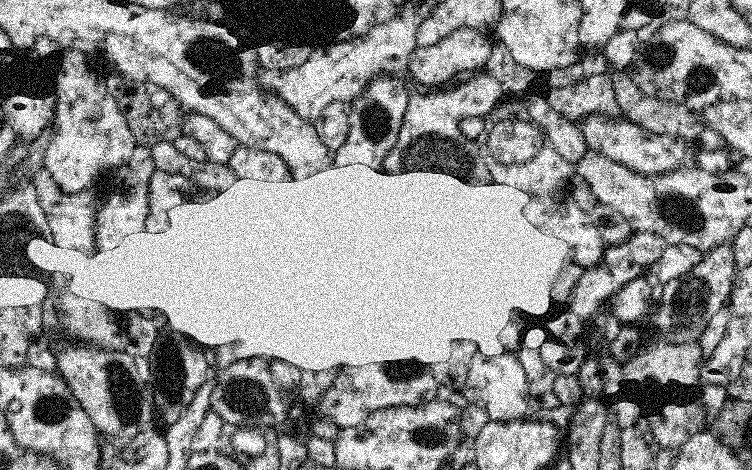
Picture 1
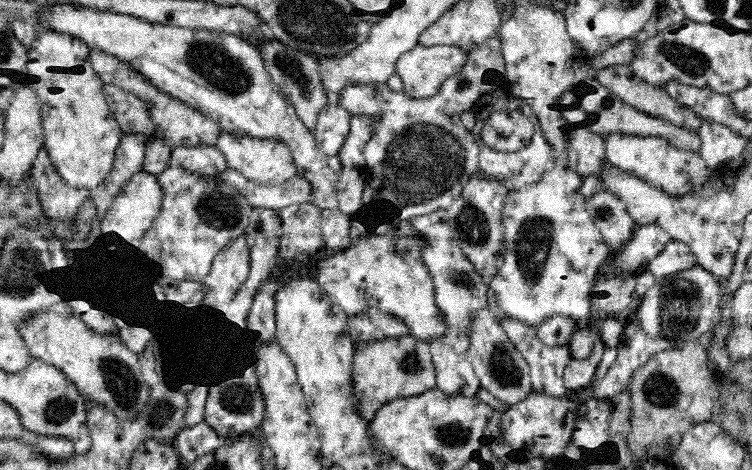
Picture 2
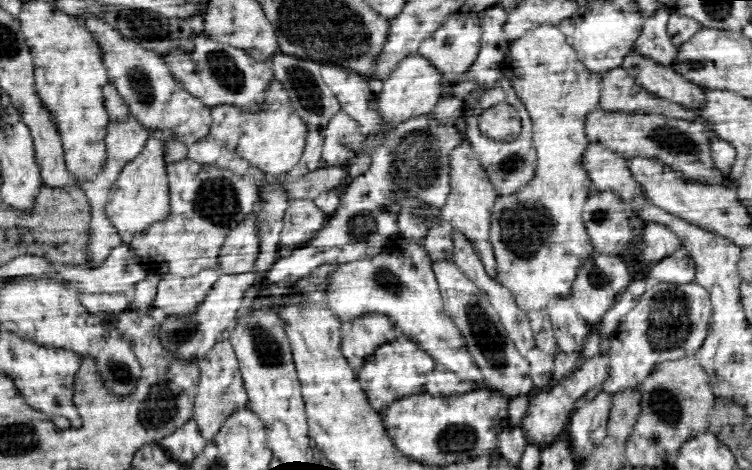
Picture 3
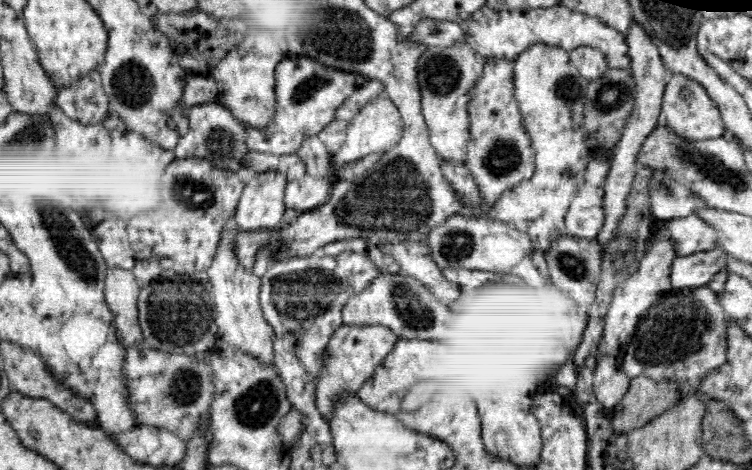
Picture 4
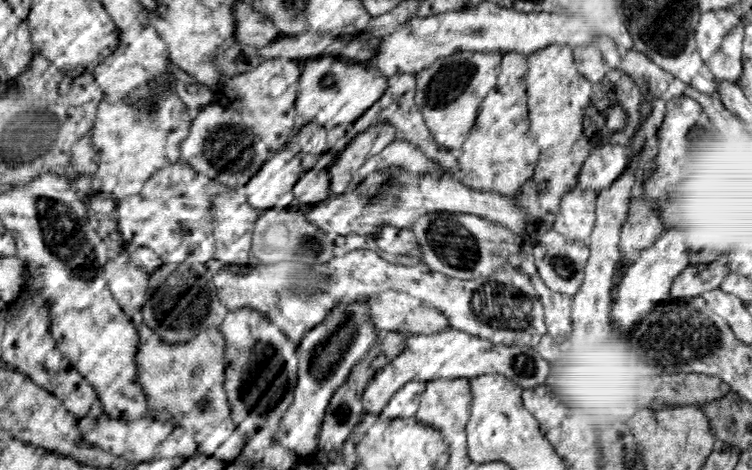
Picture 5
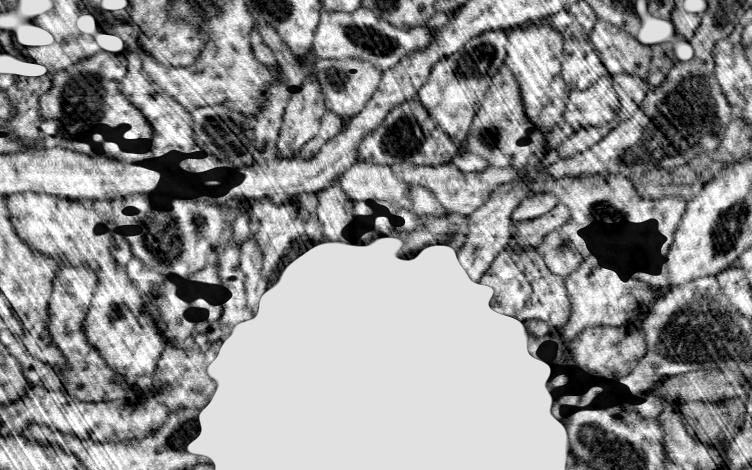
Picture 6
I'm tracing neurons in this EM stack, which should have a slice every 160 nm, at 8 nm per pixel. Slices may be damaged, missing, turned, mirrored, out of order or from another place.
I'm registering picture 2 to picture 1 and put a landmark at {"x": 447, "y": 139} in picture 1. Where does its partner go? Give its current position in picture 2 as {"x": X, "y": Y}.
{"x": 445, "y": 138}

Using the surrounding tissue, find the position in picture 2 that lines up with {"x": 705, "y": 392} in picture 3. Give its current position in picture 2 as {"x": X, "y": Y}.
{"x": 708, "y": 386}

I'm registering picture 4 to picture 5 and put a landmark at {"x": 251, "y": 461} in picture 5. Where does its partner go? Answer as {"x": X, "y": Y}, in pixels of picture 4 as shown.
{"x": 238, "y": 461}

